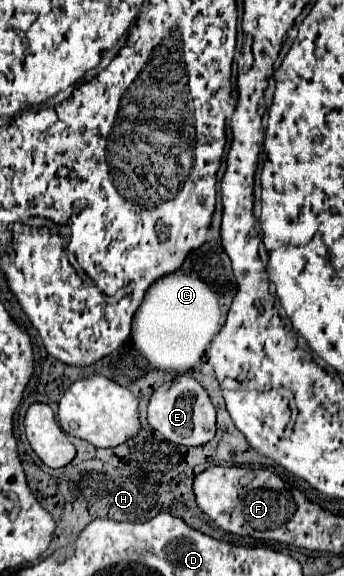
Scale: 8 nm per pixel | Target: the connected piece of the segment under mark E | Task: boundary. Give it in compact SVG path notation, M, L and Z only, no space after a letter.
M178 376L162 384L148 402L148 424L158 430L166 440L182 446L202 446L214 438L216 410L206 390L192 376Z

